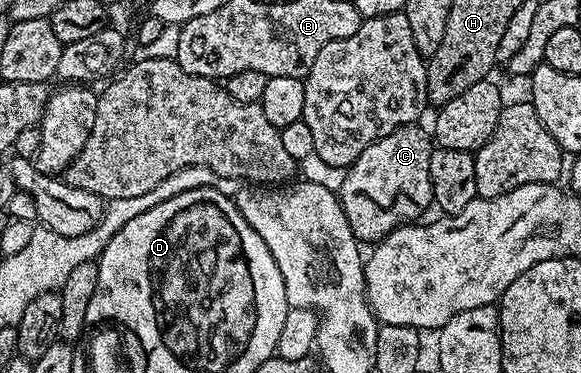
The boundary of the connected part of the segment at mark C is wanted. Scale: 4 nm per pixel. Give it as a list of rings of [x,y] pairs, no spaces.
[[[423,125],[398,127],[393,133],[373,141],[373,145],[369,145],[369,149],[365,149],[365,153],[361,153],[361,157],[357,157],[357,161],[347,168],[343,189],[338,192],[345,217],[355,219],[355,203],[359,203],[359,199],[355,199],[355,195],[363,195],[363,191],[367,191],[367,195],[375,195],[375,199],[377,199],[379,195],[383,197],[385,193],[391,195],[395,191],[395,189],[391,189],[393,179],[429,177],[429,157],[432,150],[432,136],[429,134],[428,128],[426,131]]]

